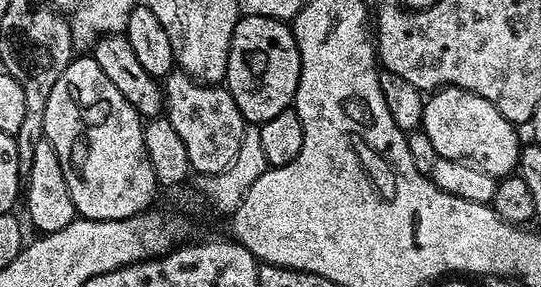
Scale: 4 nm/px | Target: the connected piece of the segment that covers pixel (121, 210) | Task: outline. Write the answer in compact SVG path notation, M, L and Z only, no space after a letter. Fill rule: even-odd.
M76 56L61 72L46 104L44 135L61 159L61 171L79 217L129 219L150 206L157 182L146 154L143 128L139 112L109 83L94 56Z

